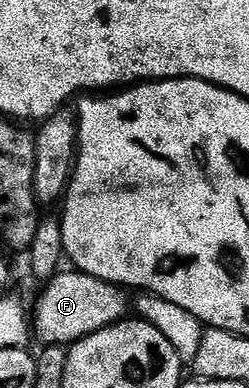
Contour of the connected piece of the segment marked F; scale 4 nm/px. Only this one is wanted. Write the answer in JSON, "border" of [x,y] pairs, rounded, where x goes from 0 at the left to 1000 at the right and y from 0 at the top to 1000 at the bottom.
{"border":[[[305,693],[249,696],[209,719],[177,732],[161,745],[165,763],[149,771],[149,804],[129,804],[124,843],[181,889],[289,889],[313,884],[325,874],[365,869],[365,858],[398,858],[398,848],[430,848],[446,835],[474,832],[486,822],[506,820],[526,781],[502,773],[506,753],[454,729],[414,724],[398,714],[333,709]]]}

